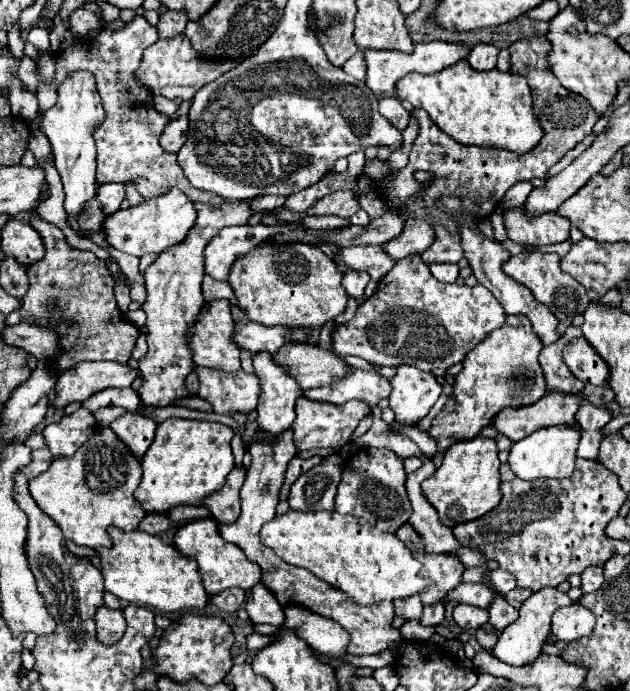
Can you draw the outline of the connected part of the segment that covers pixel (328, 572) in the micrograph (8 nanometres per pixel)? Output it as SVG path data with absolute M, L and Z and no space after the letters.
M289 510L261 528L261 542L287 564L307 568L317 578L349 594L361 606L409 598L425 590L425 580L419 576L421 562L413 552L395 532L383 532L379 526L369 524L367 518L353 518L339 512Z

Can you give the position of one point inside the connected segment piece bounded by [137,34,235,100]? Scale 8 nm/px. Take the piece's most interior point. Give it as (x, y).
(172, 68)

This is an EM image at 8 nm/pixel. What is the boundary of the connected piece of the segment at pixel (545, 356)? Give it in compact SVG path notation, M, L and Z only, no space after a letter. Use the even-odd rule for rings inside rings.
M567 336L559 338L557 344L545 346L539 354L539 364L543 368L543 374L545 374L549 388L561 390L565 394L575 394L575 392L583 390L583 384L581 384L581 380L577 380L569 372L567 364L561 360L561 352L565 348L565 342L567 342Z

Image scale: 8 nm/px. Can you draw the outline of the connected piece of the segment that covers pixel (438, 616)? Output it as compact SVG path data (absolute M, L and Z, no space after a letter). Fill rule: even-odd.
M437 602L431 606L423 608L423 616L421 616L421 624L425 626L439 626L439 622L443 622L443 612L445 612L445 604Z

